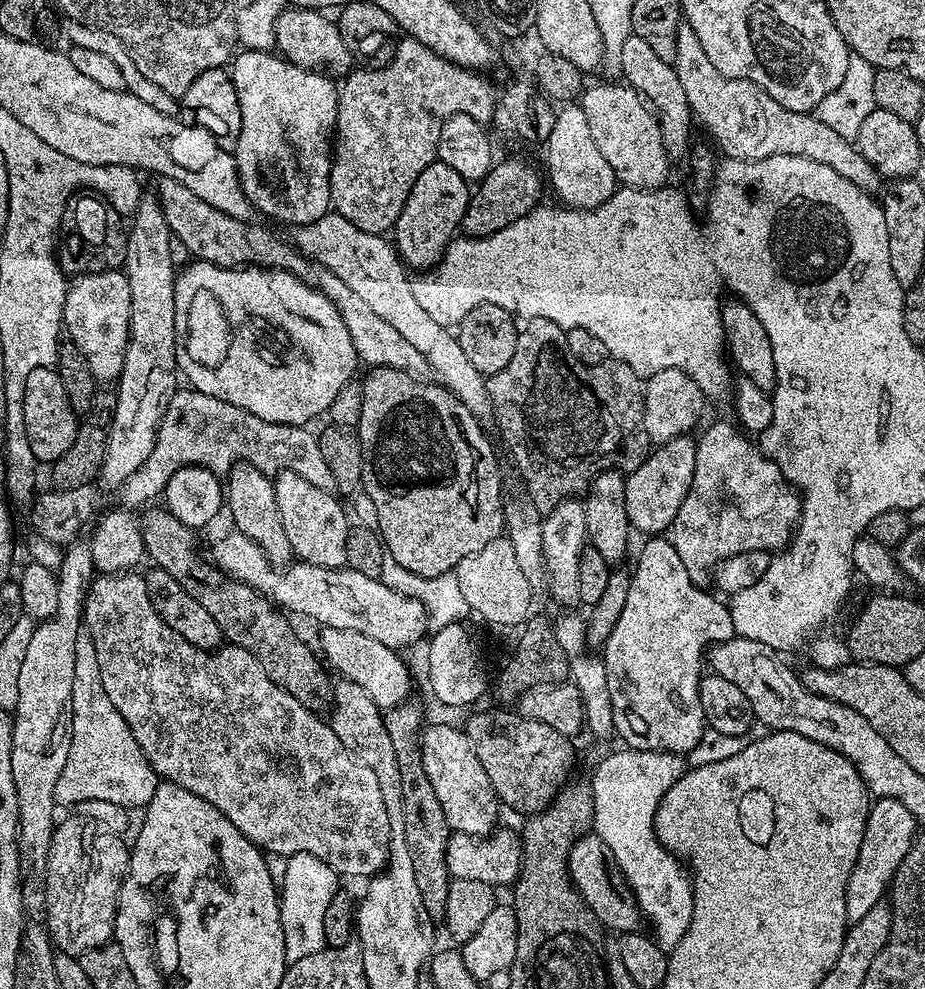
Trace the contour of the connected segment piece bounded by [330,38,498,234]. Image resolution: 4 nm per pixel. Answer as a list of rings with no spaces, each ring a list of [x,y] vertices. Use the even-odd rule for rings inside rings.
[[[411,38],[401,39],[392,51],[390,62],[381,68],[353,67],[343,77],[344,85],[341,83],[338,88],[334,151],[330,156],[331,207],[339,216],[346,218],[346,222],[354,222],[358,230],[391,233],[406,206],[406,198],[410,198],[414,182],[418,182],[418,174],[437,159],[437,155],[432,153],[432,140],[438,142],[439,132],[436,128],[432,128],[432,132],[424,128],[424,136],[420,136],[420,124],[436,124],[436,120],[466,114],[484,126],[495,112],[497,115],[497,93],[492,93],[491,86],[480,76],[483,75],[479,71],[451,64],[446,58],[434,54],[434,50],[422,46],[422,42]]]

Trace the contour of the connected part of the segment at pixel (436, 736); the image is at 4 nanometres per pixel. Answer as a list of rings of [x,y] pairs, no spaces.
[[[432,724],[423,729],[418,741],[422,770],[438,796],[442,814],[446,814],[446,822],[453,833],[461,832],[472,836],[488,836],[496,823],[496,792],[490,786],[490,778],[486,778],[486,770],[482,770],[482,762],[478,758],[475,747],[467,733],[456,728],[447,728],[444,724]]]

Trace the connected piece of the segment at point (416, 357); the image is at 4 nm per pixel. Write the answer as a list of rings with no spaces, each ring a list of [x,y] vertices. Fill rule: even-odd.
[[[161,179],[157,186],[155,195],[158,197],[162,211],[164,211],[166,222],[173,237],[188,252],[196,255],[197,261],[205,264],[217,264],[220,268],[262,268],[265,270],[279,270],[289,272],[300,279],[303,284],[309,284],[317,288],[338,310],[346,330],[350,334],[350,342],[354,342],[354,350],[361,361],[368,363],[369,369],[394,368],[403,372],[413,374],[424,374],[429,371],[426,358],[386,322],[386,318],[374,314],[374,309],[367,304],[338,274],[334,274],[326,266],[317,264],[315,260],[308,259],[299,248],[288,244],[280,236],[275,236],[268,228],[260,224],[252,224],[248,220],[232,218],[230,214],[224,214],[222,210],[214,210],[198,194],[190,194],[182,182]]]

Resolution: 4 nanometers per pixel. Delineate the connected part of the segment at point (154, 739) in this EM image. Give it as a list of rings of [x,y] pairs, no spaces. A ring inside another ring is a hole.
[[[129,570],[129,571],[127,571],[127,572],[125,572],[125,573],[123,573],[123,574],[100,574],[100,575],[97,575],[97,576],[96,576],[96,577],[95,577],[95,579],[93,579],[93,580],[92,580],[92,581],[91,581],[91,584],[90,584],[90,587],[89,587],[89,589],[88,589],[88,591],[87,591],[87,593],[86,593],[86,595],[85,595],[85,598],[84,598],[84,613],[83,613],[83,615],[82,615],[82,624],[83,624],[83,627],[84,627],[84,628],[85,628],[85,629],[86,629],[86,630],[87,630],[87,631],[88,631],[88,633],[89,633],[89,634],[90,634],[90,638],[94,638],[94,650],[98,650],[98,670],[102,670],[102,686],[106,686],[106,694],[110,694],[110,702],[114,702],[114,710],[118,710],[118,714],[120,714],[120,715],[121,715],[121,716],[122,716],[122,718],[123,718],[123,719],[124,719],[124,721],[125,721],[125,722],[126,722],[126,726],[128,726],[128,727],[129,727],[129,728],[130,728],[130,734],[132,734],[132,735],[133,735],[133,736],[134,736],[134,742],[136,742],[136,743],[137,743],[137,744],[138,744],[138,746],[139,746],[139,747],[140,747],[140,753],[142,753],[142,755],[143,755],[143,756],[144,756],[144,759],[145,759],[145,760],[147,760],[147,761],[148,761],[148,766],[149,766],[149,768],[151,768],[151,769],[152,769],[152,771],[153,771],[153,772],[155,772],[155,773],[156,773],[156,775],[157,775],[157,777],[160,777],[160,778],[163,778],[163,779],[164,779],[164,780],[165,780],[165,781],[168,781],[168,782],[171,782],[171,783],[173,783],[173,784],[177,784],[177,785],[178,785],[178,786],[182,786],[182,787],[183,787],[183,788],[185,788],[185,789],[186,789],[186,790],[190,790],[190,791],[191,791],[191,792],[193,792],[193,793],[194,793],[194,794],[198,794],[198,798],[202,798],[202,799],[203,799],[203,800],[205,800],[205,801],[206,801],[206,802],[210,802],[210,803],[211,803],[211,804],[213,804],[213,805],[214,805],[214,806],[215,806],[215,808],[216,808],[216,809],[218,809],[218,811],[219,811],[219,812],[220,812],[220,813],[222,813],[222,814],[223,814],[223,816],[225,816],[225,817],[226,817],[226,818],[227,818],[227,819],[228,819],[228,821],[229,821],[229,822],[231,822],[231,823],[232,823],[232,825],[234,825],[234,827],[236,827],[236,829],[237,829],[237,830],[238,830],[238,831],[240,831],[240,833],[241,833],[241,834],[243,834],[243,835],[244,835],[244,836],[245,836],[245,838],[247,838],[247,839],[248,839],[248,840],[249,840],[249,842],[250,842],[250,843],[251,843],[251,844],[254,844],[254,845],[256,845],[256,847],[257,847],[257,848],[259,848],[259,849],[261,849],[261,850],[263,850],[263,851],[264,851],[264,852],[265,852],[265,853],[268,853],[268,854],[275,854],[275,855],[278,855],[278,856],[282,856],[282,857],[285,857],[285,858],[287,858],[287,857],[290,857],[290,856],[293,856],[293,855],[294,855],[294,854],[298,854],[298,853],[299,853],[299,852],[305,852],[305,853],[306,853],[306,854],[314,854],[314,858],[322,858],[322,862],[326,862],[326,866],[330,866],[330,867],[331,867],[331,868],[333,868],[333,869],[334,869],[334,870],[335,870],[335,872],[336,872],[336,873],[338,873],[338,874],[339,874],[339,875],[340,875],[340,876],[341,876],[341,877],[344,877],[344,878],[354,878],[354,808],[352,808],[352,806],[356,806],[356,808],[372,808],[372,818],[374,818],[374,820],[376,820],[376,816],[378,816],[378,812],[374,812],[374,810],[380,810],[380,808],[381,808],[381,806],[383,806],[383,802],[382,802],[382,795],[381,795],[381,790],[380,790],[380,789],[379,789],[379,782],[378,782],[378,778],[376,778],[376,777],[375,777],[375,776],[374,776],[374,771],[373,771],[373,770],[370,770],[370,768],[369,768],[369,766],[366,766],[366,765],[364,765],[364,764],[363,764],[363,762],[362,762],[362,761],[360,761],[360,760],[359,760],[359,758],[358,758],[358,757],[356,757],[356,756],[355,756],[355,755],[354,755],[354,754],[353,754],[353,753],[351,753],[351,752],[350,752],[350,750],[348,750],[348,749],[347,749],[347,748],[346,748],[346,746],[344,746],[344,745],[343,745],[343,744],[342,744],[342,742],[340,742],[340,741],[339,741],[339,740],[338,740],[338,736],[337,736],[337,735],[336,735],[336,733],[335,733],[335,732],[334,732],[334,730],[333,730],[333,729],[332,729],[332,725],[331,725],[331,723],[328,723],[328,722],[325,722],[325,721],[324,721],[324,724],[323,724],[323,722],[322,722],[322,721],[320,721],[320,720],[319,720],[319,718],[318,718],[318,717],[316,717],[316,716],[319,716],[319,715],[317,715],[317,713],[316,713],[316,712],[315,712],[315,711],[313,711],[313,709],[311,709],[311,708],[307,708],[307,706],[306,706],[306,705],[304,705],[304,704],[303,704],[303,703],[302,703],[302,702],[298,702],[298,701],[297,701],[297,700],[296,700],[296,699],[294,699],[294,697],[292,697],[292,696],[290,696],[290,695],[288,695],[288,693],[286,693],[286,692],[284,692],[284,691],[282,691],[282,689],[280,689],[280,687],[278,687],[278,686],[277,686],[277,684],[275,684],[275,683],[274,683],[274,682],[270,682],[270,674],[266,674],[266,670],[262,670],[262,666],[261,666],[261,665],[260,665],[260,663],[259,663],[259,662],[258,662],[258,658],[254,658],[254,654],[250,654],[250,653],[249,653],[249,652],[247,652],[247,651],[246,651],[246,649],[244,649],[244,648],[239,648],[239,647],[238,647],[238,646],[237,646],[237,645],[236,645],[236,644],[229,644],[229,643],[225,643],[225,644],[224,644],[224,645],[223,645],[223,646],[221,646],[221,647],[219,647],[219,648],[217,648],[217,649],[215,649],[215,650],[205,650],[205,649],[203,649],[203,648],[199,648],[199,647],[198,647],[198,646],[194,646],[194,645],[193,645],[193,644],[191,644],[191,643],[190,643],[190,642],[186,642],[186,638],[182,638],[182,634],[174,634],[174,630],[170,630],[170,626],[166,626],[166,622],[162,622],[162,618],[158,618],[158,614],[157,614],[157,613],[156,613],[156,611],[155,611],[155,610],[154,610],[154,606],[150,606],[150,598],[149,598],[149,597],[148,597],[148,595],[147,595],[147,594],[146,594],[146,584],[145,584],[145,582],[144,582],[144,577],[143,577],[143,575],[140,575],[140,574],[137,574],[137,576],[135,576],[135,575],[136,575],[136,574],[137,574],[137,573],[136,573],[136,572],[135,572],[135,571],[132,571],[132,570]],[[354,798],[356,798],[356,804],[352,804],[352,806],[350,806],[350,810],[342,810],[342,806],[344,806],[344,804],[342,804],[342,800],[354,800]]]

